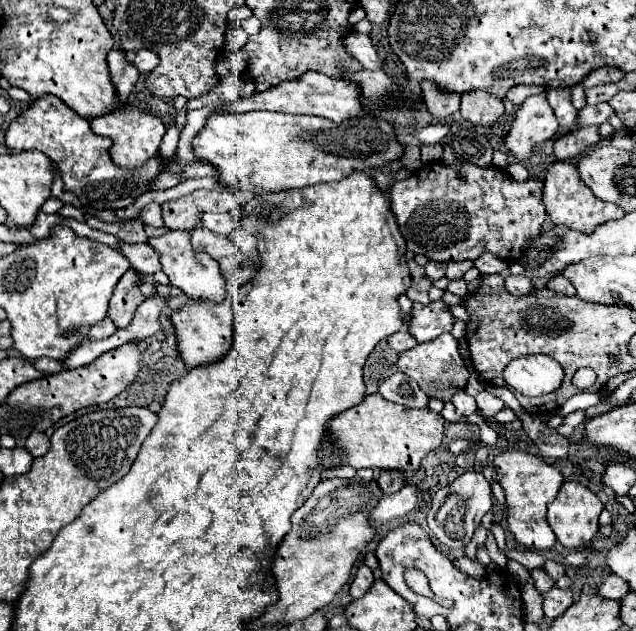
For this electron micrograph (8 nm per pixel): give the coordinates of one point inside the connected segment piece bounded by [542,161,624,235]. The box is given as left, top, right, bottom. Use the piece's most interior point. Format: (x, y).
(567, 201)

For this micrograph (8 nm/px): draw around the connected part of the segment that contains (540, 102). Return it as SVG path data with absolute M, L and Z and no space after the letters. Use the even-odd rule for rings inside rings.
M546 95L528 97L516 111L512 129L506 137L506 149L516 159L524 161L532 155L532 149L558 133L558 119L546 101Z

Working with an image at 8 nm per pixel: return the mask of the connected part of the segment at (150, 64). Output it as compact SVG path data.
M150 49L128 51L128 53L126 53L126 59L128 59L130 63L134 63L142 73L150 73L150 71L156 67L156 63L160 63L158 55L156 55L154 51L150 51Z

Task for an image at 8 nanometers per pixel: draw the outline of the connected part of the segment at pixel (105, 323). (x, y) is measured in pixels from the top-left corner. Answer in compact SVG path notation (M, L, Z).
M106 317L106 319L102 319L100 323L96 323L96 327L90 329L88 341L100 341L100 339L106 339L106 337L110 337L114 331L116 331L114 323Z

